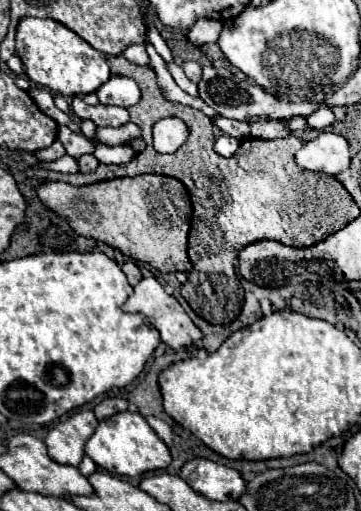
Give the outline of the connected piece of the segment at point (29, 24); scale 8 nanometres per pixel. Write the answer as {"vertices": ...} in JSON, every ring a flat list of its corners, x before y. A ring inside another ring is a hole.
{"vertices":[[23,18,17,28,17,56,23,60,25,74,31,82,63,96,91,94,111,76,105,56,55,20]]}

